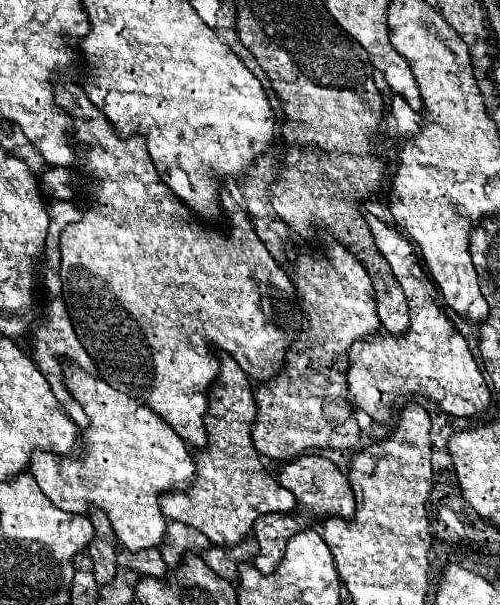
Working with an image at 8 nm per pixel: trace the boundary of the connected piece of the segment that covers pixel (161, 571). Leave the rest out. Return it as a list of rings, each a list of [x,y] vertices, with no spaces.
[[[117,546],[117,560],[121,566],[135,570],[141,576],[155,576],[155,578],[165,578],[167,576],[167,566],[159,554],[157,548],[149,548],[149,550],[139,550],[137,554],[131,554],[129,550],[125,550],[125,546]]]

